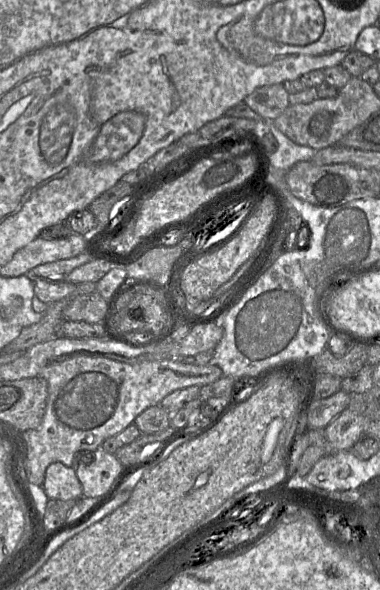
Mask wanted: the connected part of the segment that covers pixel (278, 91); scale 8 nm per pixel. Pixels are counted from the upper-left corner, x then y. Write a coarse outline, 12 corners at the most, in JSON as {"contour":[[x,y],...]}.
{"contour":[[282,83],[258,87],[243,101],[275,120],[289,104]]}

